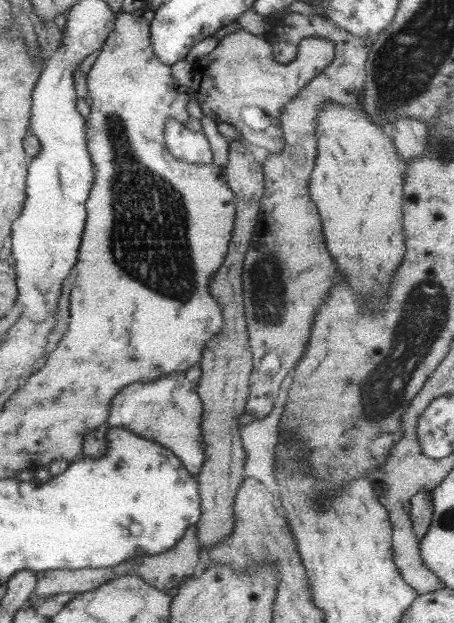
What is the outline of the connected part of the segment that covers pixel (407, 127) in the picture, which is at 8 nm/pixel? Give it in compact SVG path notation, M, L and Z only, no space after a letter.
M398 117L390 123L390 129L389 136L402 163L426 153L428 138L426 124L410 117Z

